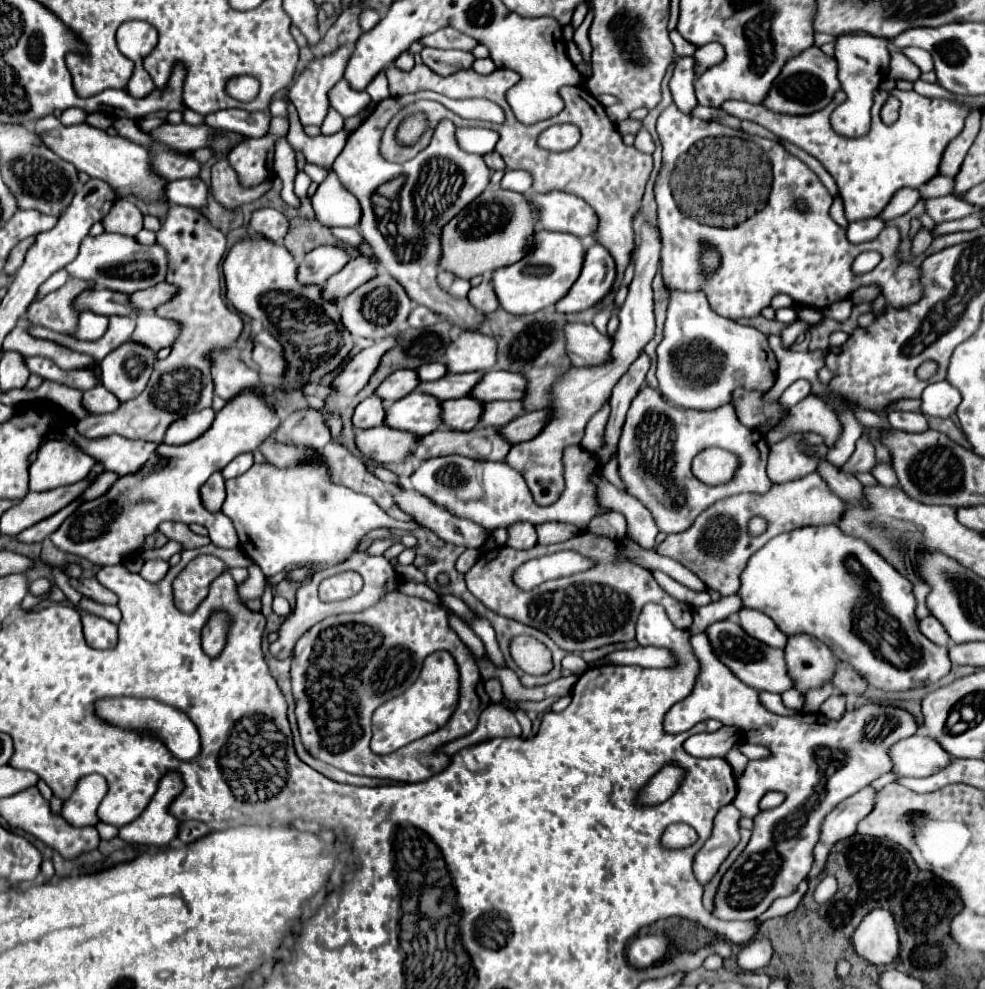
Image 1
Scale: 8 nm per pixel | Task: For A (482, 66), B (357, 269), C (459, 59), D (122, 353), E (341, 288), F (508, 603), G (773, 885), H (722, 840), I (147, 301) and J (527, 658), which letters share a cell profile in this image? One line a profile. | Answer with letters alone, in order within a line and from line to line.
A
B E
C
D
F
G
H
I
J

